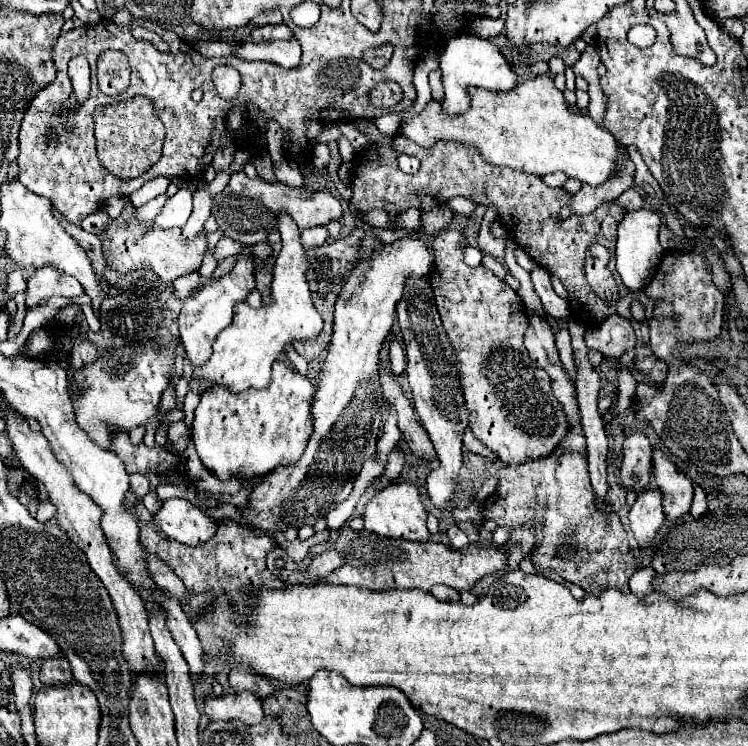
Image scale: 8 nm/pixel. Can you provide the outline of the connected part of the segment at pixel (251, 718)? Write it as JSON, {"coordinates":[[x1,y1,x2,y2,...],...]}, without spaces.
{"coordinates":[[244,691,240,695,222,695,222,697,206,697,204,713,210,721,220,719,240,719,248,725,260,723,264,717,262,701,252,691]]}

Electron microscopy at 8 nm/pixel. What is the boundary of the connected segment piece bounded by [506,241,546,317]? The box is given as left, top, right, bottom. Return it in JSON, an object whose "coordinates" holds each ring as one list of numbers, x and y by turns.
{"coordinates":[[508,241,508,245,506,245,506,265,508,265,508,271,510,271,516,279,520,279,518,295,522,297,524,305,526,305,530,311,538,311,538,315,544,317,546,313,544,313,544,309,542,309,540,299,536,297,536,291,534,291,532,281,530,281,530,273,518,267,518,263,516,263,516,259,514,259,514,249,518,249,518,245,516,245,514,241]]}

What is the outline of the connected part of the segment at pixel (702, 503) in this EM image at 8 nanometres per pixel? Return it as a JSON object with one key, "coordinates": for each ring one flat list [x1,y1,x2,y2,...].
{"coordinates":[[696,487,690,515,692,515,694,519,700,519,702,515,706,515,706,511,708,511,708,499,706,499,706,493,704,493,700,487]]}

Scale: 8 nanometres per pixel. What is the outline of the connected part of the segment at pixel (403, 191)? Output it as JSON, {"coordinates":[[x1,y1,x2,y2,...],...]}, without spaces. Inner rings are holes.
{"coordinates":[[400,135,392,139,390,147,382,147,382,145,368,145,368,147,366,147,366,149,364,149,364,151,360,153,360,161,358,161,358,153,354,153,354,159,352,159,352,173,350,173,350,189,352,189,352,199,350,199,350,203,354,203,354,205,358,207,358,211,362,211,362,213,368,213,368,211,372,211,372,209,384,209,384,211,386,211,386,213,388,213,390,217,398,217,398,215,402,215,404,211,408,211,410,207,416,207,416,209,420,209,420,211,424,211,424,209,428,211,428,209,430,209,430,207,434,207,436,203,446,203,448,199,452,199,452,197,458,197,458,195,462,195,462,197,468,197,468,199,476,201,478,205,484,205,484,207,494,207,494,209,498,211,498,219,500,219,500,221,502,221,502,225,506,225,506,229,508,229,508,237,510,237,510,239,514,239,514,241,516,241,516,243,518,243,518,245,520,245,520,247,522,247,522,249,524,249,524,251,526,251,526,253,528,253,528,255,530,255,530,257,532,257,532,259,534,259,534,261,536,261,538,265,542,265,542,267,544,267,544,269,548,269,548,271,550,271,550,273,552,273,554,277,558,277,558,279,562,281,562,285,564,285,564,287,566,287,566,291,568,291,568,303,570,303,570,309,572,309,572,313,576,315,576,319,578,319,578,321,582,321,582,323,584,323,584,321,594,321,594,323,602,323,606,315,614,313,614,307,610,307,610,305,604,305,604,307,596,307,596,295,594,295,594,291,586,291,586,289,588,289,588,285,586,285,586,277,584,277,584,253,586,253,586,249,588,249,588,247,590,247,592,243,600,243,600,245,604,245,604,247,606,247,606,249,608,249,608,251,610,252,611,258,608,264,608,268,610,269,611,272,615,272,614,276,616,276,617,279,617,274,615,269,616,229,618,229,618,223,622,221,622,215,626,213,626,209,624,209,624,207,620,207,620,205,618,205,618,203,614,203,614,201,610,201,610,203,604,203,602,207,598,207,598,209,596,209,594,213,590,213,590,215,570,215,568,219,558,219,558,211,560,211,560,207,562,207,562,205,566,205,566,203,570,203,570,199,572,199,572,195,570,195,568,191,564,191,562,187,558,187,558,189,552,189,552,187,548,187,548,185,546,185,546,183,542,181,542,177,538,177,538,175,528,175,528,173,522,173,522,171,512,171,512,169,508,169,508,167,502,167,502,169,500,169,500,167,492,167,492,165,488,165,488,163,486,163,486,161,484,161,484,159,480,157,480,153,478,153,478,151,476,151,474,147,466,147,466,145,462,145,462,143,456,143,456,141,446,141,446,143,436,143,436,145,432,147,432,149,424,149,424,147,418,147,418,145,414,143,414,141,410,141,410,139,406,139,406,137,400,137],[402,153,406,153,406,155,414,155,414,157,418,157,418,159,420,159,420,169,418,169,418,173,416,173,416,175,404,175,404,173,400,171,400,167,398,167,398,161,396,161,396,159,398,159,398,155,402,155]]}

